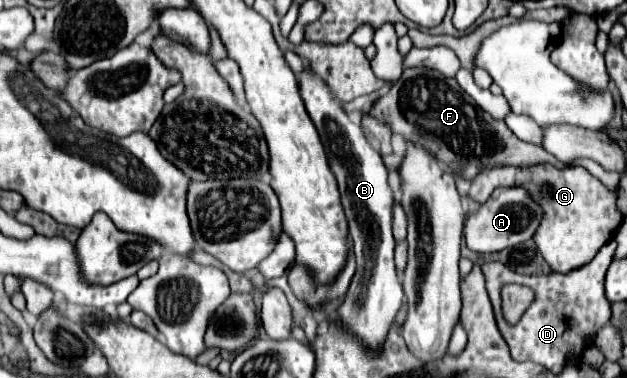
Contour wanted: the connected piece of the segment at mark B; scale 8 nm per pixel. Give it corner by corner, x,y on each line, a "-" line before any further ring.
305,68
301,74
297,74
299,92
303,102
307,104
307,112
321,136
321,142
325,146
329,166
339,182
341,202
347,212
349,220
349,234
355,242
355,258
357,258
357,272
351,280
351,286
347,290
345,302
337,310
339,320
355,334
359,340
371,348
377,350
379,344
385,342
385,336
389,332
389,326
393,324
401,302
403,302
403,288
399,282
399,276
395,272
393,262
393,190
387,182
387,168
379,156
379,152
367,142
363,130
359,124
353,124
343,110
343,104
337,100
337,96
315,76
311,68

